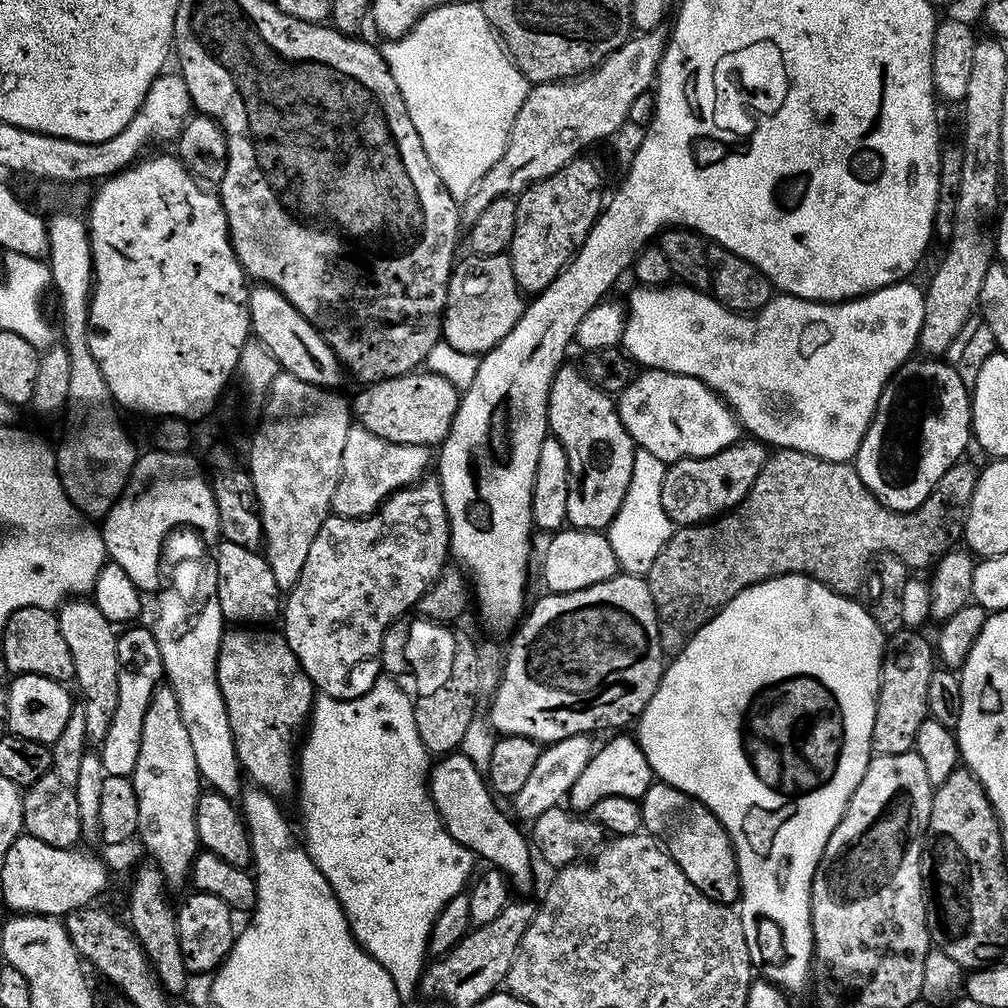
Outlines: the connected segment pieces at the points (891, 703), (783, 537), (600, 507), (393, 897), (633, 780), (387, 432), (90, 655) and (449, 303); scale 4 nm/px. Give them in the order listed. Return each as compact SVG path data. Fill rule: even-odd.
M901 630L893 632L887 637L884 645L884 660L880 663L880 689L876 695L876 709L874 710L874 730L872 731L872 751L875 755L906 754L916 746L918 726L929 719L926 690L930 687L930 674L934 667L934 644L927 640L920 632Z
M782 448L773 451L769 455L768 460L762 466L762 470L758 474L758 478L754 478L754 486L750 486L750 490L746 494L746 498L742 498L740 504L735 504L733 508L727 512L710 520L705 520L699 524L689 524L680 526L673 531L672 537L666 542L666 546L662 546L662 550L658 554L658 558L654 558L654 562L650 566L650 570L646 573L646 579L650 586L650 594L654 598L654 610L658 618L658 638L660 645L665 654L675 654L681 652L688 644L690 637L705 624L707 620L711 620L721 608L725 608L730 601L736 597L739 592L746 590L751 584L760 584L764 580L772 580L776 576L809 576L811 580L822 582L830 590L834 590L843 596L852 596L861 591L866 575L866 569L869 560L873 556L881 552L889 552L898 558L902 558L902 562L910 570L916 568L931 569L936 561L953 547L955 540L959 541L964 534L964 518L968 511L968 503L974 494L974 486L980 477L980 468L972 465L968 458L961 459L954 466L950 466L950 470L946 470L946 474L942 474L942 478L934 486L934 490L926 498L926 502L922 502L922 506L918 506L909 512L896 512L893 508L888 508L876 497L868 487L862 482L862 478L856 473L855 467L851 463L842 460L827 460L821 456L815 456L809 452L802 450L794 450L793 448Z
M562 366L558 369L548 391L548 431L558 438L558 442L566 450L568 459L567 523L571 527L581 528L587 532L598 532L607 529L622 506L622 498L626 498L630 474L634 470L634 454L638 449L630 438L626 426L622 426L622 418L616 409L616 400L603 387L592 385L582 375L579 367L568 367Z
M381 678L374 682L374 686L370 686L370 690L366 690L366 694L362 694L358 698L339 700L323 694L317 695L312 706L311 717L306 725L306 735L303 737L302 747L298 752L298 792L300 788L300 816L304 819L303 847L307 848L308 856L314 862L314 866L318 866L318 870L322 870L324 880L330 882L332 895L338 898L338 902L346 914L348 929L352 931L353 938L360 943L360 947L364 951L382 965L386 974L390 974L401 1001L408 1002L412 995L417 995L420 986L422 969L426 964L424 956L426 957L426 953L429 951L428 939L431 928L446 904L455 895L465 891L466 885L473 875L474 853L444 829L444 822L436 813L426 779L430 772L430 753L422 742L422 738L418 738L418 728L414 722L414 710L412 709L413 697L405 689L404 692L394 681Z
M616 734L609 744L604 744L595 749L590 762L586 762L586 770L582 770L582 774L578 774L578 780L574 782L571 790L568 791L566 797L566 804L573 813L584 814L591 813L596 803L602 798L610 798L612 795L625 796L628 799L636 800L643 796L647 790L648 785L653 783L654 777L652 775L652 767L650 762L646 762L646 754L640 748L640 742L635 735L628 734L628 736L620 736L624 734Z
M427 370L408 372L404 376L385 375L377 384L368 384L356 397L351 397L350 412L359 427L370 430L386 442L398 442L406 446L439 446L448 437L454 414L460 405L461 393L446 378Z
M69 598L56 612L58 630L66 638L70 658L74 658L74 684L80 687L82 707L86 710L86 734L93 745L104 743L106 730L118 710L118 646L117 629L98 606L86 598Z
M468 254L464 261L457 263L452 269L452 276L448 280L448 297L444 307L444 326L442 329L443 343L454 346L454 350L483 354L489 352L510 330L514 330L514 322L524 313L526 307L525 297L516 285L512 263L507 255L503 256L477 256Z

